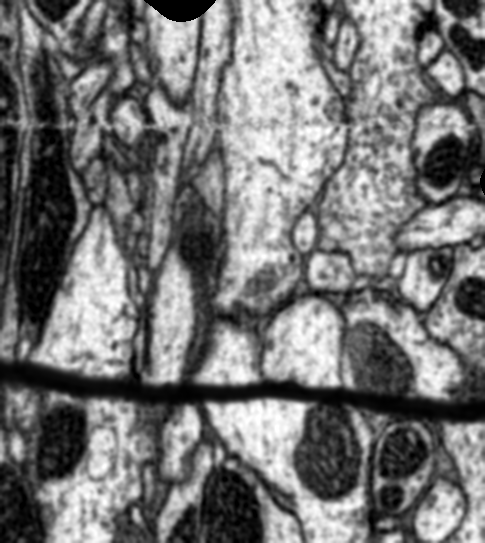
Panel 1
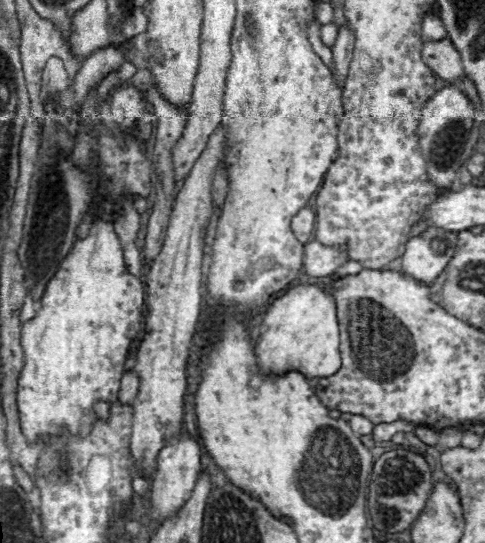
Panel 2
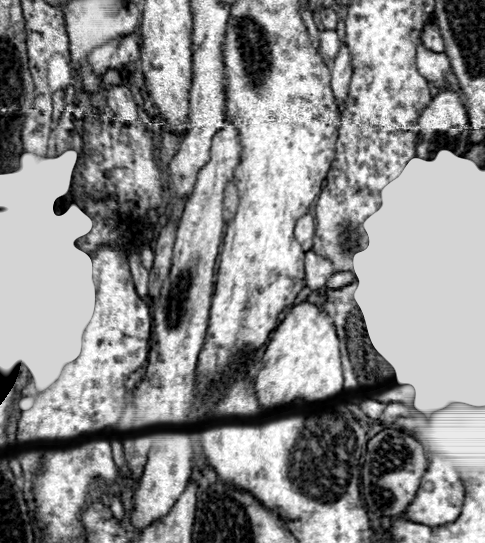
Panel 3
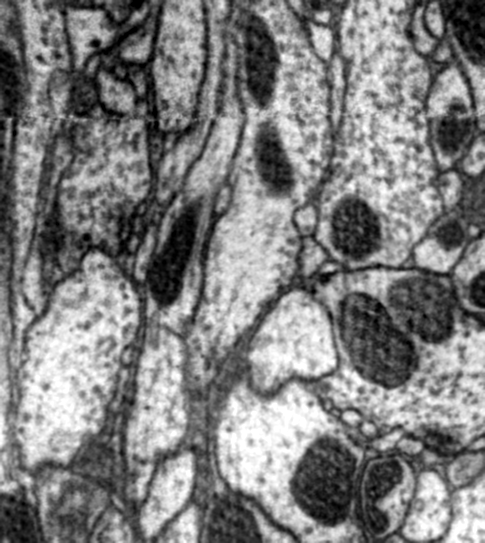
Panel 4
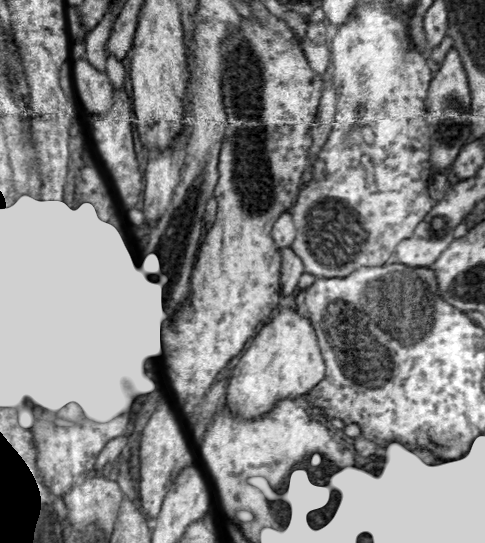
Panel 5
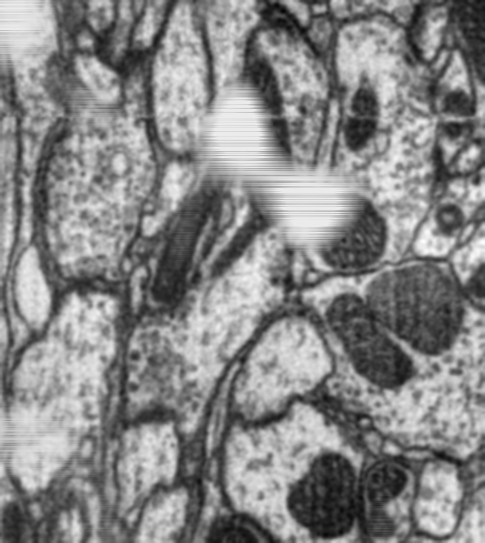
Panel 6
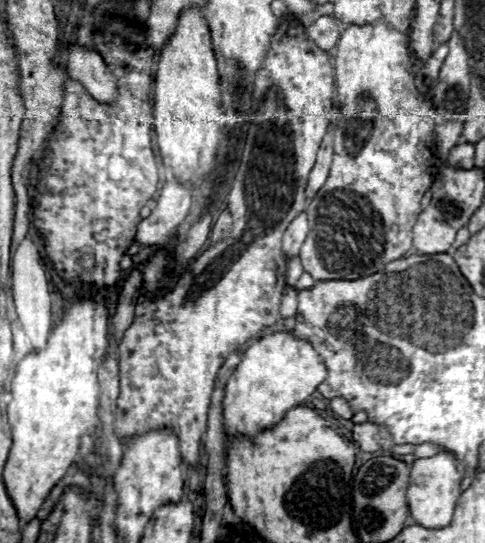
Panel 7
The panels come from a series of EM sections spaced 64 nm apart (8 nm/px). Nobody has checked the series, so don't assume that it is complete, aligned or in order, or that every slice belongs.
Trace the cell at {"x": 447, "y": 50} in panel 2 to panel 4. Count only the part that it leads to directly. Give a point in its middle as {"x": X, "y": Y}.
{"x": 425, "y": 43}

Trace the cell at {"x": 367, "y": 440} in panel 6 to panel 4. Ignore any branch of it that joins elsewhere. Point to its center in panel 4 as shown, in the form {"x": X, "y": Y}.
{"x": 386, "y": 443}

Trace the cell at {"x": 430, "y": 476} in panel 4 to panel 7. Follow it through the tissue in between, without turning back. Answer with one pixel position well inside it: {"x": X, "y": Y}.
{"x": 435, "y": 486}

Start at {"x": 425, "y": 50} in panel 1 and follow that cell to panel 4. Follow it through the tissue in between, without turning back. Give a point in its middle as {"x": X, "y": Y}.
{"x": 434, "y": 13}

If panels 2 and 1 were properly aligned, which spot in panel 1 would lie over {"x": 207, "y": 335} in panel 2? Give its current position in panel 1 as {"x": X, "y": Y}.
{"x": 206, "y": 359}

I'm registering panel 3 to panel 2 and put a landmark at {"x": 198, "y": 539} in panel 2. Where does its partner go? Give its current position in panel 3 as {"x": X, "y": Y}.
{"x": 191, "y": 533}

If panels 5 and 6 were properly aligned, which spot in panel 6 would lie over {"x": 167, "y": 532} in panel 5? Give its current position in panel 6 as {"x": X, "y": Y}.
{"x": 149, "y": 532}

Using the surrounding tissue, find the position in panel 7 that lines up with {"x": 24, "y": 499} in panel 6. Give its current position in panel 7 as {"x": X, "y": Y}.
{"x": 21, "y": 506}

